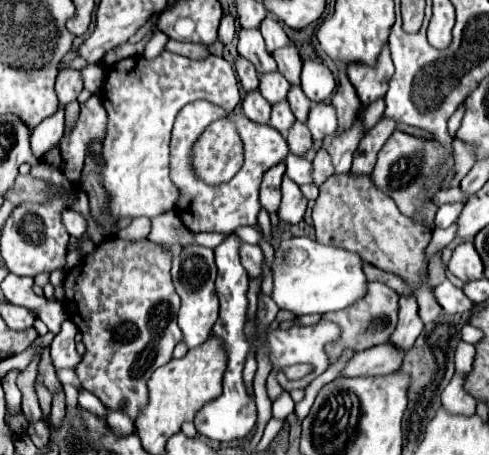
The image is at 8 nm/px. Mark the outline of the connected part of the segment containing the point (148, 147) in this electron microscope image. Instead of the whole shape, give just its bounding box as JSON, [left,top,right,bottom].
[101,50,241,218]

